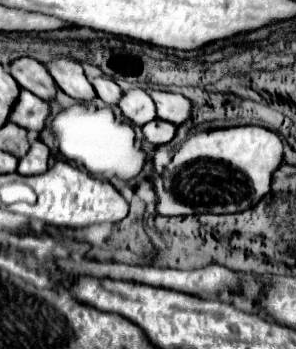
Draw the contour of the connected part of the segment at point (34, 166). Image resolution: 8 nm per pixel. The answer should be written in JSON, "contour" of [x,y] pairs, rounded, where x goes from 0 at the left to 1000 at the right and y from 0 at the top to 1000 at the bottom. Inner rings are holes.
{"contour":[[[115,407],[101,436],[68,453],[61,464],[61,499],[74,504],[115,504],[115,499],[149,499],[149,487],[162,487],[162,453],[169,453],[169,430],[149,407]]]}

